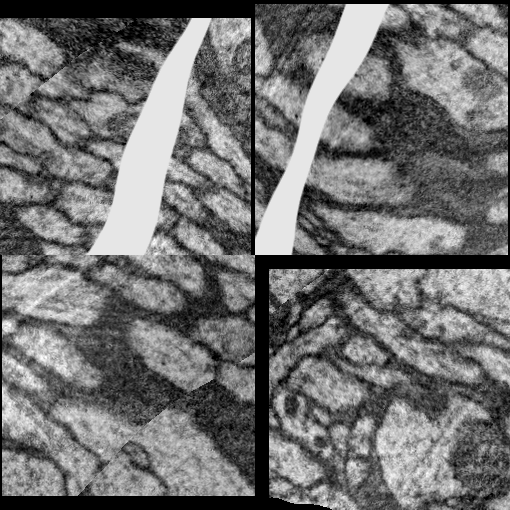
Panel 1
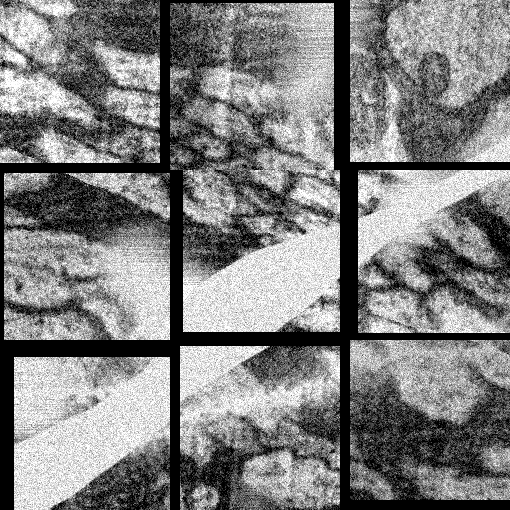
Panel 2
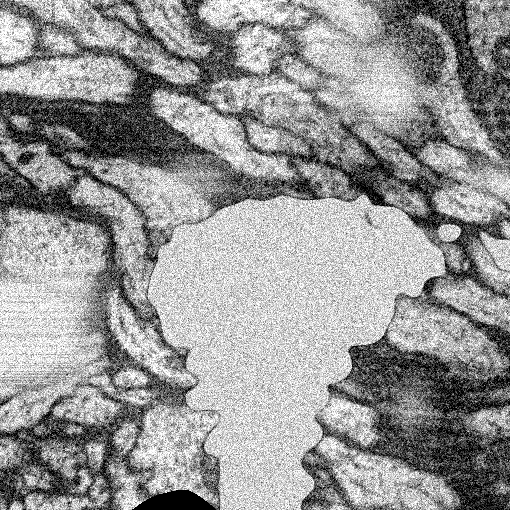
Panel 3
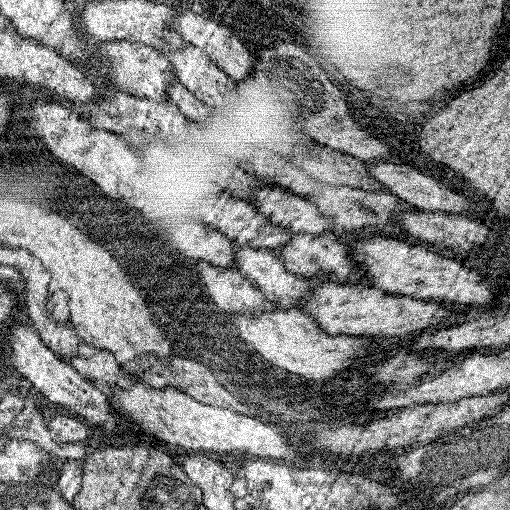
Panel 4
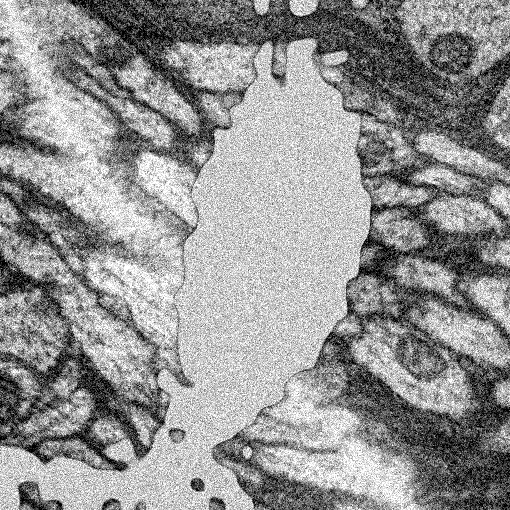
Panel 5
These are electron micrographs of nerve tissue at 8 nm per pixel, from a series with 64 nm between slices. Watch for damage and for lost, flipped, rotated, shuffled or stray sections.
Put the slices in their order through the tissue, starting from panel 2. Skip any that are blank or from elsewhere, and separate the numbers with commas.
2, 4, 3, 1, 5

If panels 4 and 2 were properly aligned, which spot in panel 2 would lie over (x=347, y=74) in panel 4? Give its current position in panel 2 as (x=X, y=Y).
(x=402, y=67)

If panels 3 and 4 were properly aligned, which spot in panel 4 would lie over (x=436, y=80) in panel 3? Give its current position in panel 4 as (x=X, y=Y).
(x=319, y=109)

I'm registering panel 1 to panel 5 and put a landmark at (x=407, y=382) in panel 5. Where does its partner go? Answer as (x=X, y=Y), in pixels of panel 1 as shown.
(x=465, y=110)

